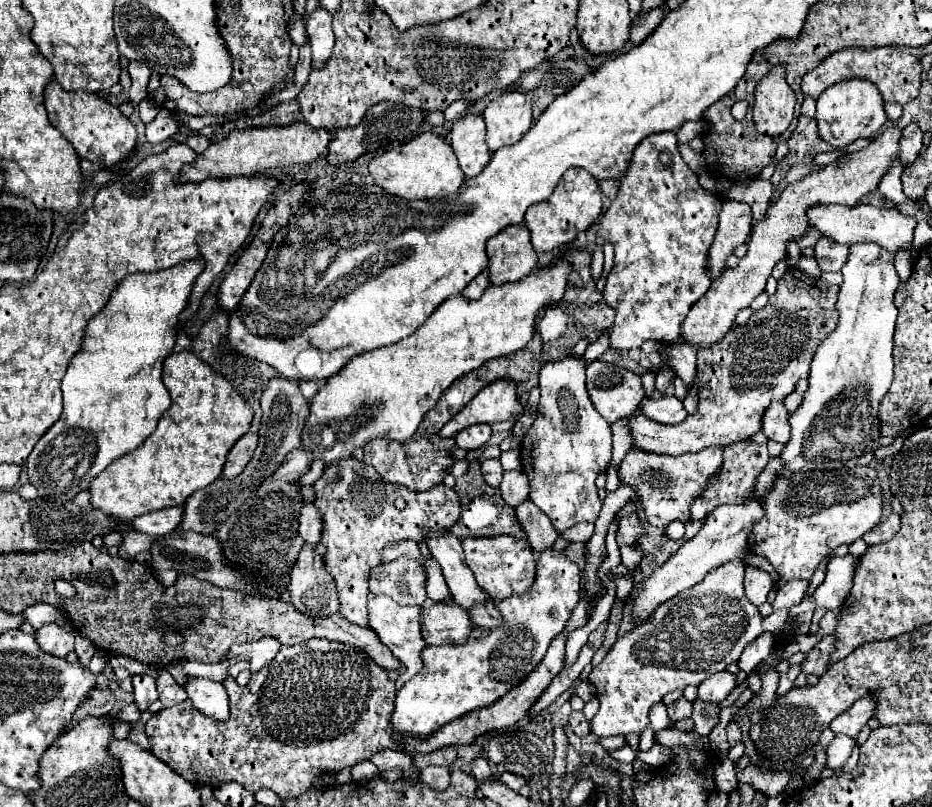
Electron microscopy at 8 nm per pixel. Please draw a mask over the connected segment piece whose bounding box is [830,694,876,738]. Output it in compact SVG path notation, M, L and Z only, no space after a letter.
M868 694L860 700L856 700L846 712L836 716L830 722L830 730L834 734L846 734L850 738L856 738L858 732L862 730L862 726L866 726L866 722L874 716L874 710L876 710L876 696Z

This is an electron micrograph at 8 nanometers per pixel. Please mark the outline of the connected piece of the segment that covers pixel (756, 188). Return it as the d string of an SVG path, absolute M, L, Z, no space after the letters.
M762 178L752 180L750 186L744 186L744 182L736 182L726 190L726 194L734 200L750 202L754 220L764 220L766 210L768 210L768 202L772 196L772 184L770 184L770 180L762 180Z

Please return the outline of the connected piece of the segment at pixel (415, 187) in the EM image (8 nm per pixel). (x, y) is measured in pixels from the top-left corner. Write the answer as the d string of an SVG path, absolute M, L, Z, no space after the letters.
M424 132L412 138L410 142L402 144L398 150L388 150L372 158L370 174L380 188L384 188L386 192L394 196L406 198L406 200L444 198L444 196L454 194L464 182L464 174L458 166L452 146L444 138L432 132Z

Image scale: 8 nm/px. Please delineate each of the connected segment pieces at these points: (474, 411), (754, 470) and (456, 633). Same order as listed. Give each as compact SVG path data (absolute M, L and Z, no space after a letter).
M496 380L484 386L446 426L442 426L442 436L456 436L462 428L472 424L494 424L526 414L528 406L520 402L514 380Z
M736 442L724 448L724 464L722 464L722 474L718 478L718 484L708 488L690 508L690 514L694 521L705 518L705 514L710 513L719 504L734 504L734 502L744 502L750 494L750 488L754 486L754 478L764 470L768 462L768 448L766 444L748 444L748 442Z
M454 602L422 608L422 634L426 634L428 644L464 644L472 628L468 610Z

